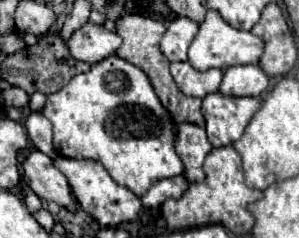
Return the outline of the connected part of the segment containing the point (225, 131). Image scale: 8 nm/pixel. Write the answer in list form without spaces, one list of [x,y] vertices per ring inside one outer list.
[[[218,91],[206,95],[202,113],[212,147],[224,147],[238,141],[258,109],[260,101],[256,97],[230,97]]]

